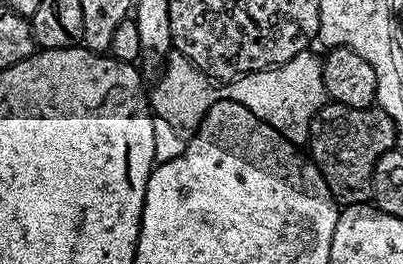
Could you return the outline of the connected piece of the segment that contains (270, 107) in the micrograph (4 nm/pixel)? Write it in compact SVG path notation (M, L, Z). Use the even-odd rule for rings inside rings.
M307 51L296 55L288 63L276 65L272 69L259 69L257 73L239 76L236 99L248 107L260 120L266 121L280 135L284 135L293 145L302 147L310 140L310 124L322 106L327 104L322 57Z

